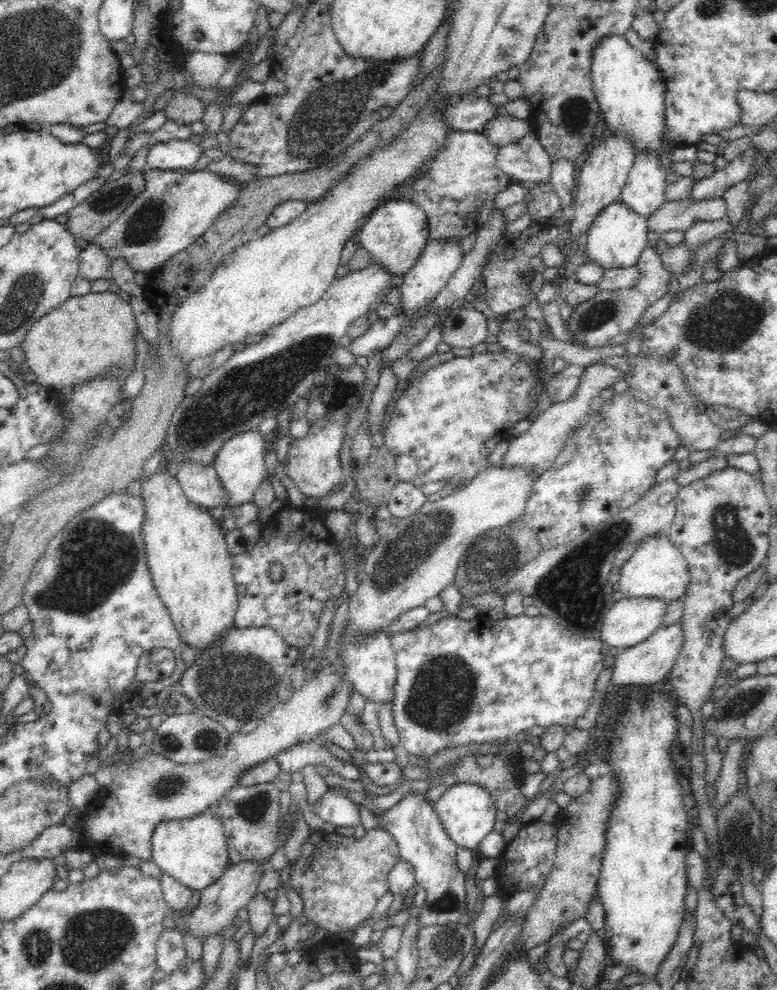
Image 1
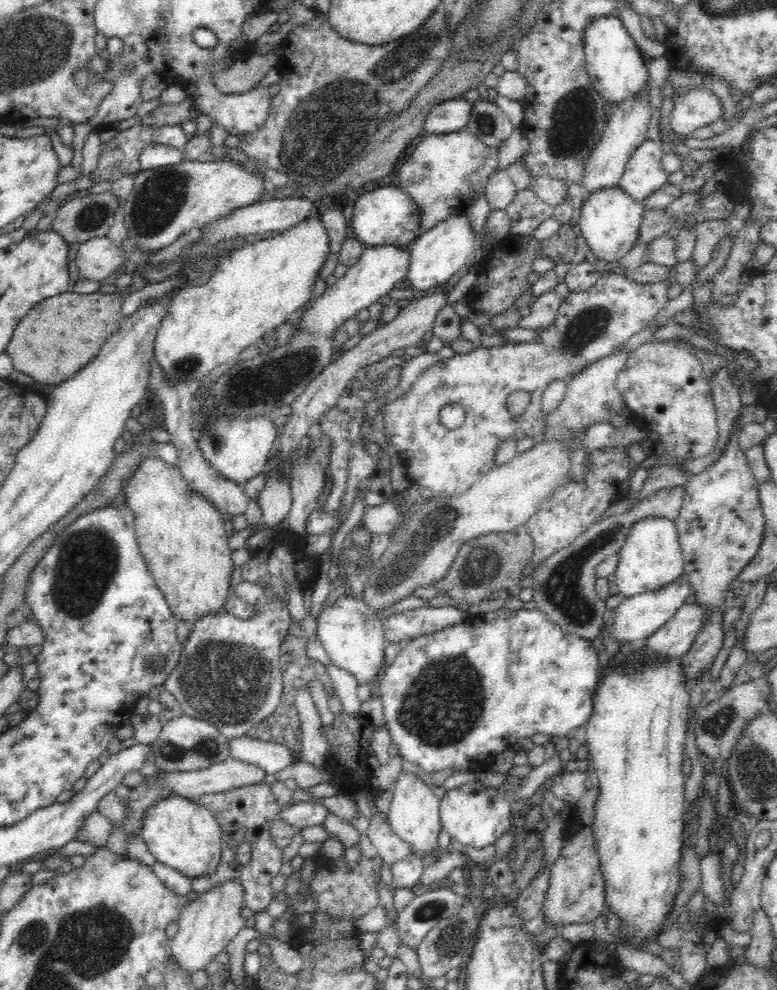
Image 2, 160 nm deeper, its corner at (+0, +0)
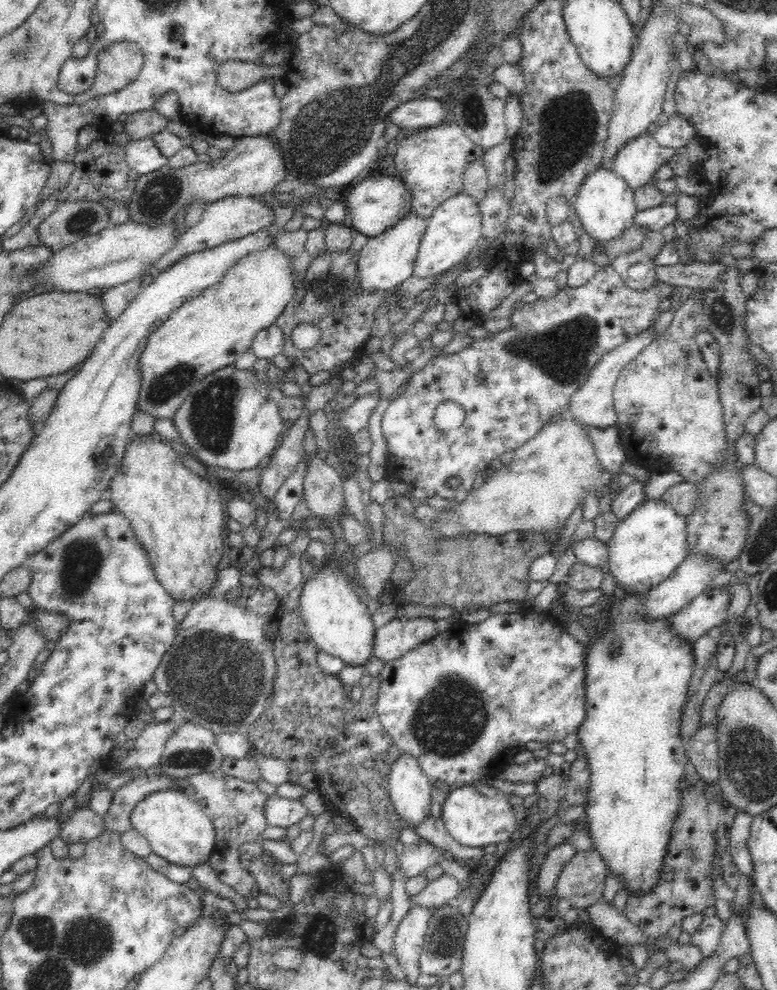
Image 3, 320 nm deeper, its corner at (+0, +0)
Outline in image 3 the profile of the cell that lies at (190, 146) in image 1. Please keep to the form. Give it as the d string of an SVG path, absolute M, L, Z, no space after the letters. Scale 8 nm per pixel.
M152 137L130 140L125 150L126 163L139 176L152 173L167 165L166 159L156 147Z

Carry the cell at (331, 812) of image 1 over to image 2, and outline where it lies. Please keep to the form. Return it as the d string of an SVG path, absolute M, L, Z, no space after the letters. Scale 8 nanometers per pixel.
M298 799L280 806L276 819L282 819L298 830L306 828L306 826L321 825L326 814L328 814L328 809L322 804L318 804L316 800Z

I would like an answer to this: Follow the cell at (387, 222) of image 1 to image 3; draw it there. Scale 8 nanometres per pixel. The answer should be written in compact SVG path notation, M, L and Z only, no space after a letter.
M372 173L368 178L354 183L351 189L348 200L345 202L348 224L369 237L384 232L384 230L394 225L394 222L402 218L408 210L412 209L411 195L408 188L394 173L384 174L384 176Z

